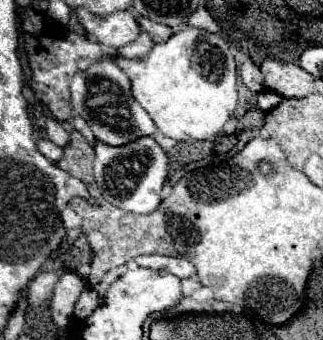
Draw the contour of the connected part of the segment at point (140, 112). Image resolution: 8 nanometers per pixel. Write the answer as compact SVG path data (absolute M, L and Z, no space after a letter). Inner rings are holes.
M141 32L137 40L133 40L127 46L117 48L115 56L103 56L99 62L93 62L87 70L77 72L71 80L71 106L75 114L87 120L89 128L93 130L95 138L111 144L111 146L123 146L129 144L141 136L153 136L155 134L155 122L147 114L147 110L133 98L131 94L131 82L123 76L123 70L117 70L115 58L143 58L153 48L153 40L149 34Z

